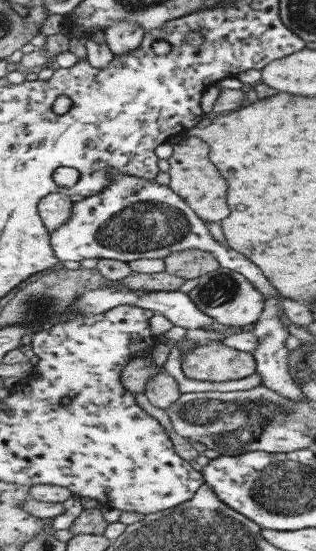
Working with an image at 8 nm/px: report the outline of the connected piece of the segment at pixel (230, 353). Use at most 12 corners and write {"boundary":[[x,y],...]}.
{"boundary":[[222,338],[185,353],[186,377],[223,383],[257,373],[254,354]]}

